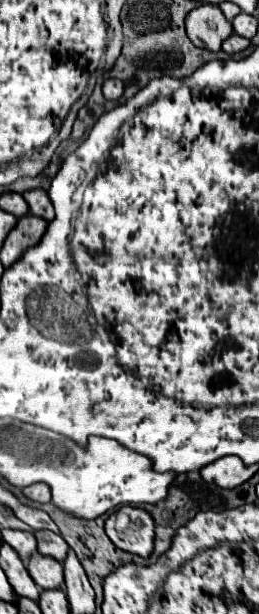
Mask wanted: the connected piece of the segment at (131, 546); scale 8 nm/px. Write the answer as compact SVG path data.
M121 506L105 522L105 532L121 550L147 558L153 550L153 516L139 506Z

